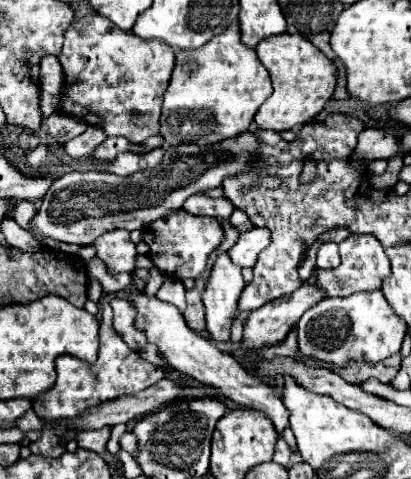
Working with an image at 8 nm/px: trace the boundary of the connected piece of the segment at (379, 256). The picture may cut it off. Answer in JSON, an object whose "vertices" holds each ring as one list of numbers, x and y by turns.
{"vertices":[[348,236,344,242,340,242,340,256,342,264,332,270,318,270,316,278,320,282,320,288,328,292,328,296,350,296,354,292,364,290,380,290,384,276,390,272,390,260,384,254,382,244,374,236]]}

